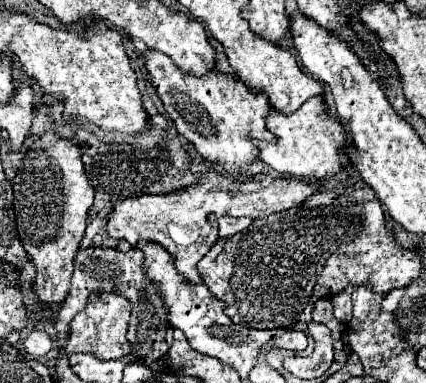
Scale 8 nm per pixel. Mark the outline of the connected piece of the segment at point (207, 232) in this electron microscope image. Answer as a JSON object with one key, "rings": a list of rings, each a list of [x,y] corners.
{"rings":[[[218,171],[204,173],[198,183],[192,187],[186,187],[182,191],[170,193],[170,195],[140,195],[134,199],[124,199],[118,205],[114,205],[112,213],[108,215],[108,235],[116,241],[126,239],[130,245],[136,245],[138,241],[152,241],[162,245],[174,259],[174,267],[178,269],[180,275],[184,275],[190,285],[200,285],[202,277],[196,271],[196,263],[210,251],[210,247],[216,243],[218,235],[214,235],[214,227],[218,225],[218,217],[222,215],[242,215],[250,219],[264,219],[272,213],[286,211],[290,207],[300,205],[306,197],[316,193],[316,185],[304,183],[298,179],[274,179],[270,175],[264,175],[260,181],[258,179],[232,179],[230,175],[222,175]]]}

